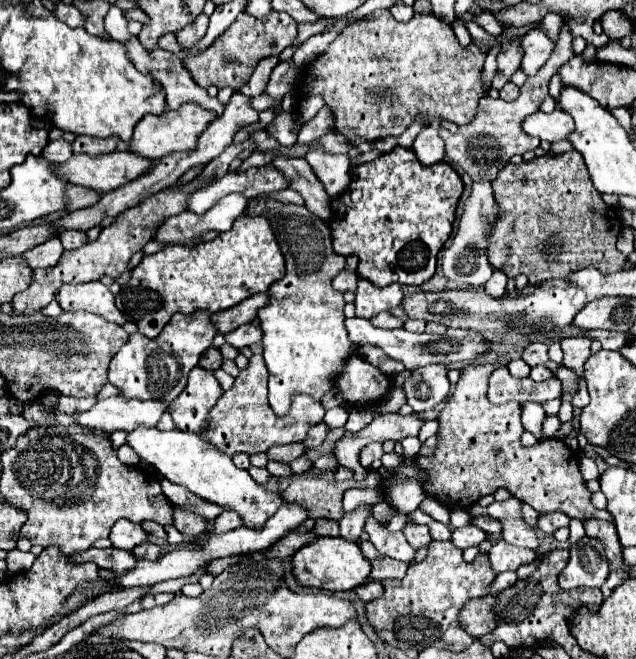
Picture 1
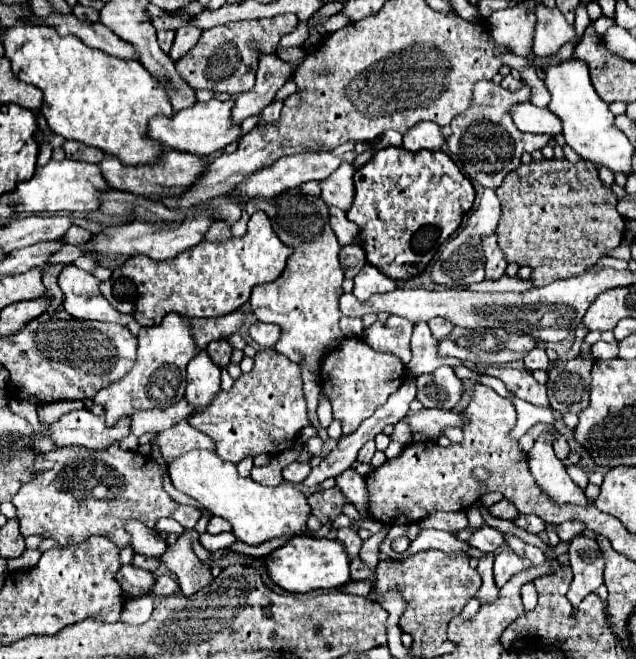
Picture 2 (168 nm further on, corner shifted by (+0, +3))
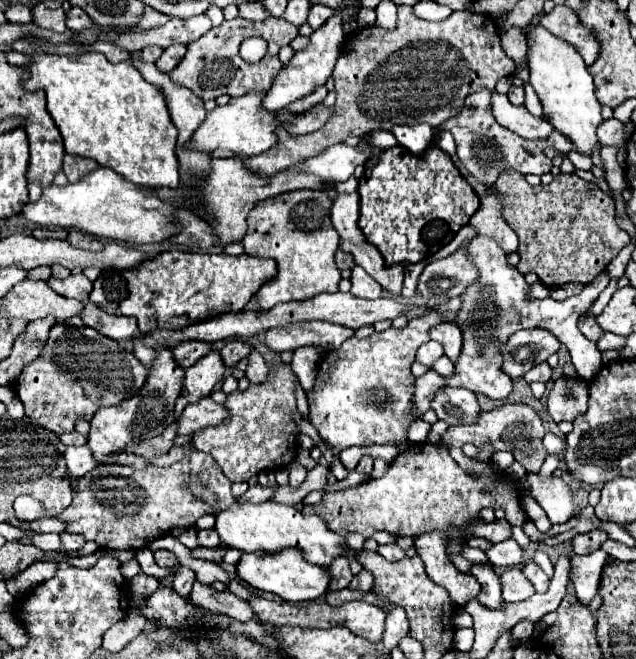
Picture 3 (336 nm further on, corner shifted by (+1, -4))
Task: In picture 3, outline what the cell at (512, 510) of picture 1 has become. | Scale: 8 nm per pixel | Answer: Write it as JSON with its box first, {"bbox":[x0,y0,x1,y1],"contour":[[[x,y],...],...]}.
{"bbox":[522,560,548,592],"contour":[[[532,560],[524,562],[522,564],[522,572],[534,584],[536,592],[544,592],[548,588],[548,576],[546,576],[546,572],[536,562],[532,562]]]}

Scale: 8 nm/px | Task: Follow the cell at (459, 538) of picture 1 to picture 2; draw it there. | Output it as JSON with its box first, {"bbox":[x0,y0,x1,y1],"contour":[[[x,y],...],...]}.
{"bbox":[469,527,505,553],"contour":[[[481,527],[477,531],[473,531],[471,539],[469,539],[471,547],[477,547],[483,553],[495,553],[497,549],[501,549],[505,545],[505,535],[493,527]]]}

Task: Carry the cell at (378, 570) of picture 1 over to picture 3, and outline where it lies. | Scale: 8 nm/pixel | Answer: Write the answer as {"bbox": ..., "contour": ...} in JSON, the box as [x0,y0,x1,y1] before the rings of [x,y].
{"bbox":[350,570,374,592],"contour":[[[362,570],[360,574],[356,574],[352,578],[352,582],[350,582],[350,588],[352,590],[362,590],[362,592],[372,590],[372,586],[374,586],[374,576],[370,576],[368,570]]]}

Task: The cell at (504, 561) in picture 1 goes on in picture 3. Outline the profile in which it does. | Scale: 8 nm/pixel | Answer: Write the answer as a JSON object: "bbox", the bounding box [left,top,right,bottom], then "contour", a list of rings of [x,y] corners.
{"bbox":[500,566,536,602],"contour":[[[516,566],[506,568],[500,574],[500,584],[502,584],[502,598],[506,602],[520,602],[536,592],[532,582],[528,582],[526,576],[522,574],[522,570]]]}

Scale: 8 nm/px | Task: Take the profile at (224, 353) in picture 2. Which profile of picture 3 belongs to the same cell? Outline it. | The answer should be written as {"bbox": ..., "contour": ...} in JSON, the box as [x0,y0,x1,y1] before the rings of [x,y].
{"bbox":[220,340,252,368],"contour":[[[234,340],[234,342],[228,342],[228,344],[220,350],[220,356],[222,356],[222,360],[224,360],[224,364],[226,364],[228,368],[234,368],[242,358],[248,356],[250,350],[252,350],[252,346]]]}

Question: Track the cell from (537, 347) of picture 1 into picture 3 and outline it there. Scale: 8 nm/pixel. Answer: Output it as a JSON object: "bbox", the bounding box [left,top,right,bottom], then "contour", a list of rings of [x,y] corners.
{"bbox":[524,362,552,382],"contour":[[[542,362],[542,364],[538,364],[538,366],[534,366],[530,372],[526,372],[524,374],[524,380],[526,382],[548,382],[550,380],[550,376],[552,376],[552,368],[546,364],[546,362]]]}

